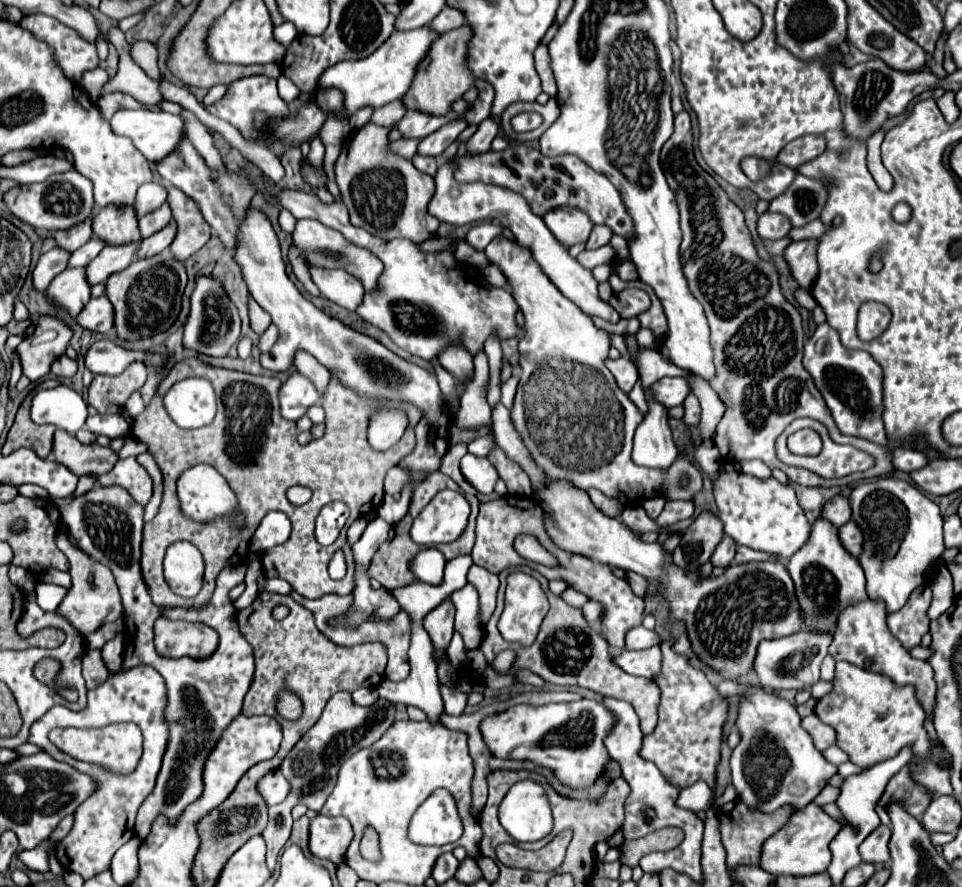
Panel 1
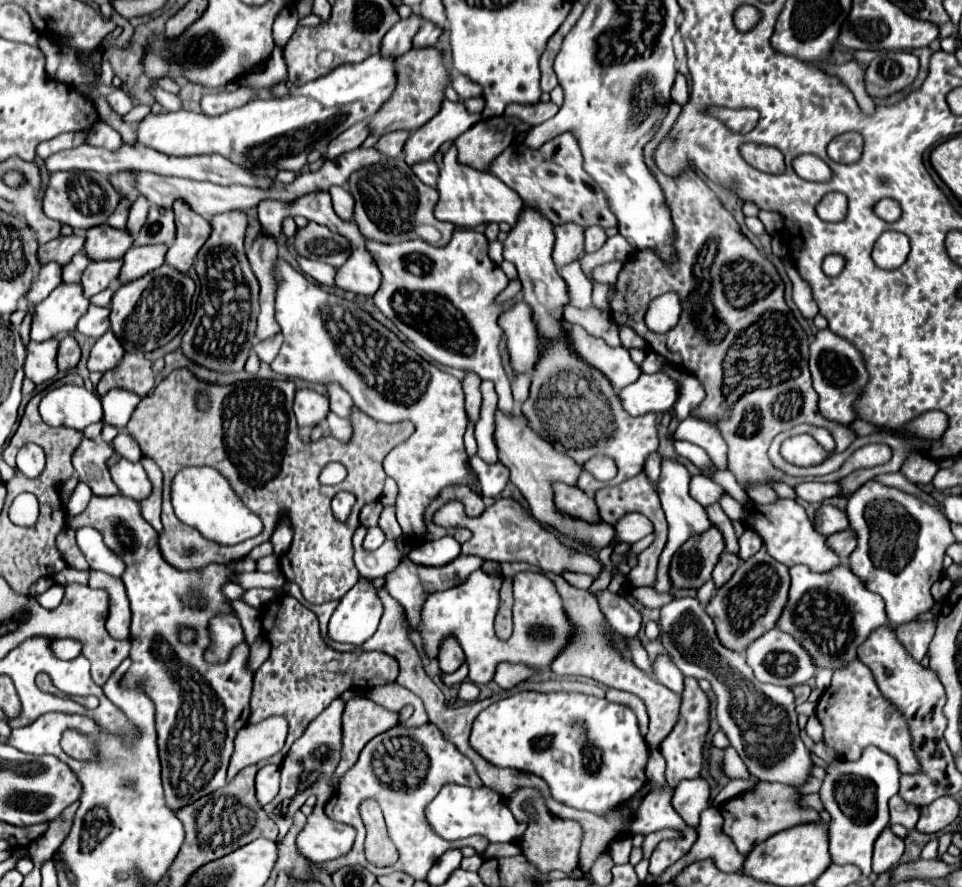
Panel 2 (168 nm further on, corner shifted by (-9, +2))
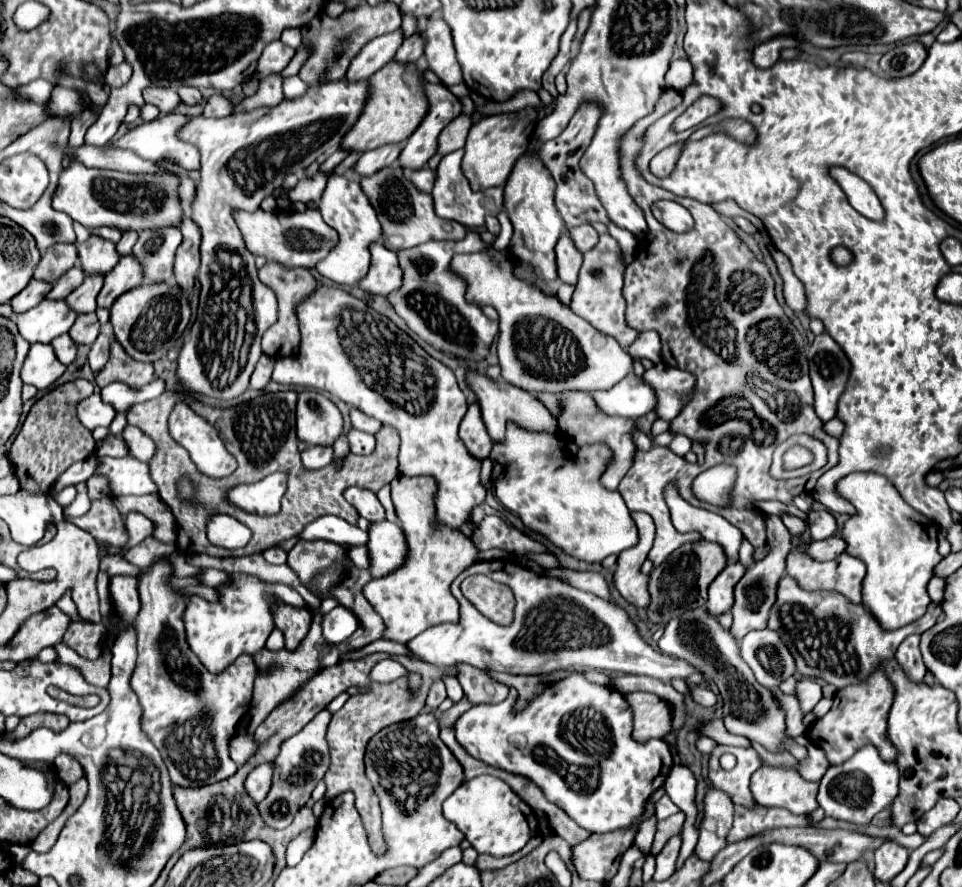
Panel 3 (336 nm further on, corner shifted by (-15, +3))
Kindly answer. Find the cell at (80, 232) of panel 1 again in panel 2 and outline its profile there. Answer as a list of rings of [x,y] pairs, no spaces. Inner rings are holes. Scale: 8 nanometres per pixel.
[[[80,233],[78,235],[70,235],[70,237],[60,235],[58,239],[54,239],[54,241],[38,247],[38,261],[42,265],[54,261],[60,267],[64,267],[82,249],[82,245],[84,245],[84,237]]]

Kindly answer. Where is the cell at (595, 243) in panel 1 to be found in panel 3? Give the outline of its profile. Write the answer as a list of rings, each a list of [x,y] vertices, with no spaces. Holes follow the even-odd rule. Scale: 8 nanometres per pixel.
[[[586,224],[586,226],[572,228],[570,230],[570,236],[572,236],[572,240],[574,240],[574,244],[576,244],[576,248],[580,252],[588,252],[588,250],[592,250],[596,246],[600,234],[590,224]]]

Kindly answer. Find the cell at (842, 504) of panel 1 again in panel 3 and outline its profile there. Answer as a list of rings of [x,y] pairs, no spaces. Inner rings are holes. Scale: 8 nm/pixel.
[[[828,510],[810,512],[808,514],[808,526],[810,526],[810,532],[812,532],[812,540],[824,540],[824,538],[830,538],[838,532],[836,518]]]

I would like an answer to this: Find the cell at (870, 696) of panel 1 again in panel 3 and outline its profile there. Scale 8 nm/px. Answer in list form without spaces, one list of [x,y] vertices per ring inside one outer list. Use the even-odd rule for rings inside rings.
[[[876,668],[864,682],[840,688],[834,696],[834,704],[828,710],[828,714],[814,722],[814,726],[808,728],[808,738],[812,744],[820,746],[826,752],[826,758],[834,764],[848,760],[854,752],[858,752],[862,746],[872,744],[878,748],[880,756],[888,762],[898,758],[896,746],[890,742],[886,732],[886,718],[892,704],[894,688],[888,684],[884,672]]]

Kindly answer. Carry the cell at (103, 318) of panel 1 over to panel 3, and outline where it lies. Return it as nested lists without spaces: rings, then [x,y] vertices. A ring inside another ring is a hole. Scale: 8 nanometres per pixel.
[[[94,312],[90,314],[80,314],[70,330],[70,336],[76,344],[92,344],[96,340],[96,336],[100,334],[100,322],[96,318]]]

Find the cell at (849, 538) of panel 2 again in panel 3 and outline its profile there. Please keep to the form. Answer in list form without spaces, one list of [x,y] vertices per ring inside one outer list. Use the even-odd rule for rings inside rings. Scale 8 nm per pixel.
[[[832,536],[820,542],[812,542],[808,546],[808,554],[820,562],[824,560],[834,560],[836,556],[840,556],[842,552],[846,552],[846,542],[842,536]]]

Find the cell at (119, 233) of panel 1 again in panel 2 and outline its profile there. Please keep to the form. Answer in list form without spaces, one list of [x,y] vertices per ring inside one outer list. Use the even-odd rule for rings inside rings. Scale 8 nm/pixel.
[[[108,225],[92,227],[84,233],[84,255],[90,261],[106,261],[106,259],[122,259],[126,249],[132,245],[132,235],[126,229],[112,229]]]

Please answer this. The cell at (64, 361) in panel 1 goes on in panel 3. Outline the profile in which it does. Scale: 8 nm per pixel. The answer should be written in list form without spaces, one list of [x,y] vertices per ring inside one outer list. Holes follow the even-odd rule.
[[[62,334],[60,338],[54,338],[52,340],[52,346],[54,346],[54,352],[58,356],[58,360],[62,364],[72,364],[74,358],[76,358],[76,344],[72,342],[72,338],[68,338],[68,334]]]

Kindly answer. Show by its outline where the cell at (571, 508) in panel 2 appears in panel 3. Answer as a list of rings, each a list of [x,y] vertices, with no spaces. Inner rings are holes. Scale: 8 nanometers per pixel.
[[[508,426],[506,442],[494,444],[490,452],[490,460],[494,464],[492,482],[496,488],[496,498],[508,510],[516,512],[530,530],[544,534],[554,546],[562,548],[566,554],[586,562],[602,562],[606,556],[620,554],[622,550],[638,542],[638,530],[622,496],[618,492],[606,490],[600,484],[600,476],[606,470],[610,454],[612,452],[600,444],[578,448],[574,442],[570,442],[570,438],[564,436],[552,438],[548,434],[532,434],[520,430],[518,426]]]

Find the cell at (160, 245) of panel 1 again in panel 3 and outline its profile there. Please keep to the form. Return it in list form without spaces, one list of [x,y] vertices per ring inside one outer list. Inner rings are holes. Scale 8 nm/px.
[[[132,254],[122,256],[118,266],[114,266],[114,270],[106,274],[104,288],[98,294],[98,306],[110,308],[120,294],[140,286],[142,282],[144,282],[144,266]]]

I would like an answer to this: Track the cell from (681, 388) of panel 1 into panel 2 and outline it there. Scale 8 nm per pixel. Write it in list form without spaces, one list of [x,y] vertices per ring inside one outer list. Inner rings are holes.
[[[664,373],[640,375],[630,387],[618,391],[622,409],[632,417],[646,413],[664,413],[678,397],[678,385]]]

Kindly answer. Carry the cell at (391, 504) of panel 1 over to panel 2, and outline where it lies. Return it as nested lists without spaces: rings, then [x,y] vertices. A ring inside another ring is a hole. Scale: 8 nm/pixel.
[[[278,261],[276,267],[278,291],[276,291],[276,321],[282,327],[284,345],[278,357],[270,363],[272,371],[286,379],[304,379],[310,383],[338,383],[344,391],[350,393],[354,405],[378,419],[382,423],[400,423],[412,421],[414,433],[400,445],[396,445],[384,459],[384,471],[398,485],[396,517],[402,531],[420,539],[426,535],[424,511],[446,487],[468,487],[476,493],[476,475],[470,471],[468,455],[464,451],[464,433],[466,433],[466,413],[464,413],[464,393],[462,383],[450,373],[440,371],[430,361],[422,359],[406,343],[402,343],[390,329],[378,323],[370,313],[362,311],[354,301],[340,299],[324,289],[318,289],[302,273],[296,273],[286,261]]]

